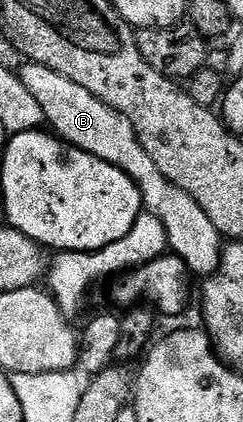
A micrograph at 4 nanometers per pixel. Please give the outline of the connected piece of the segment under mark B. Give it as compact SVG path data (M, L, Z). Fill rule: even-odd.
M27 61L22 65L23 84L25 89L29 89L29 93L33 93L37 105L41 105L46 126L69 145L85 153L93 153L93 157L101 157L101 161L109 161L109 165L117 165L117 169L121 169L135 182L143 198L144 208L164 223L168 248L181 261L185 261L192 276L210 277L216 274L225 246L223 236L219 234L213 221L209 221L205 209L201 209L201 205L197 205L197 201L193 201L193 197L189 197L185 189L177 189L177 185L169 182L161 169L153 165L153 157L145 153L133 125L129 125L126 117L93 97L89 89L73 85L69 77L53 73L53 69L40 63Z

